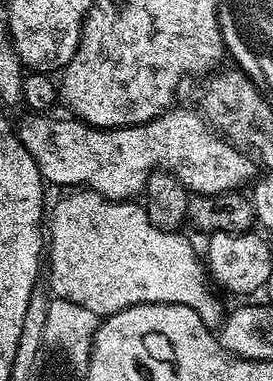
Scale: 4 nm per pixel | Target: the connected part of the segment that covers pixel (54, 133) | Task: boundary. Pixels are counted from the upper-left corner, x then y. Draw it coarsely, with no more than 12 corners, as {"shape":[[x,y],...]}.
{"shape":[[200,112],[98,129],[29,115],[19,136],[50,186],[128,201],[165,170],[190,194],[254,180]]}

